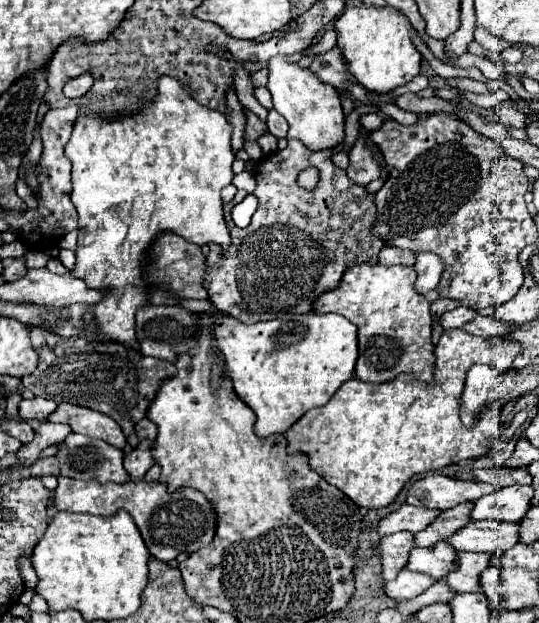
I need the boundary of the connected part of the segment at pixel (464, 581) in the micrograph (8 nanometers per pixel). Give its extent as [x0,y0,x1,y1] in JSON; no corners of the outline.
[444,552,494,592]

